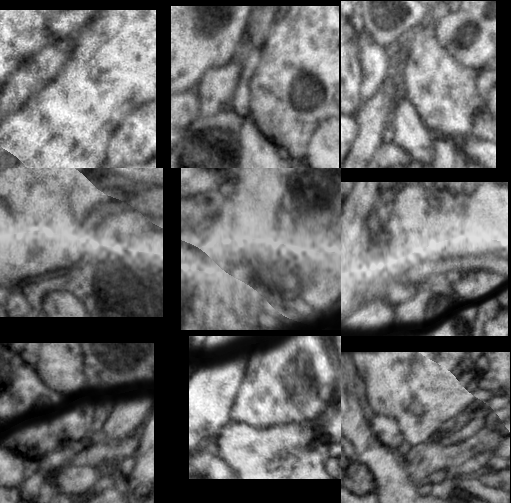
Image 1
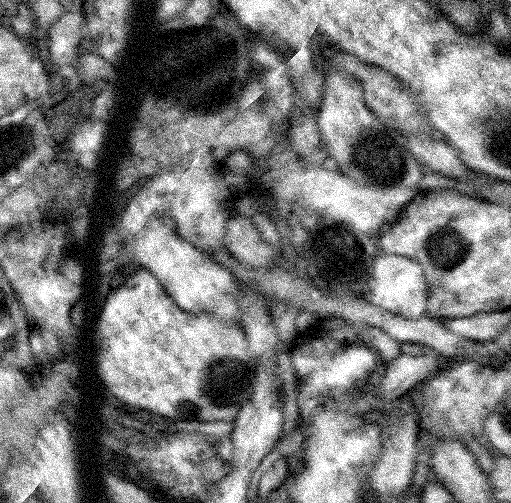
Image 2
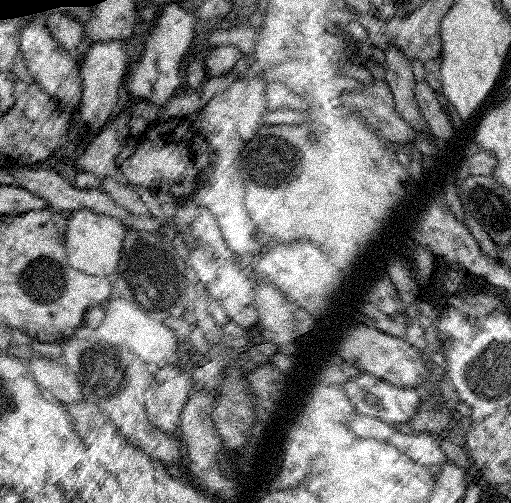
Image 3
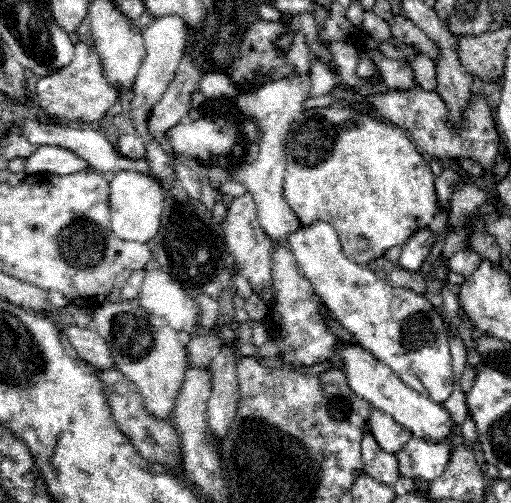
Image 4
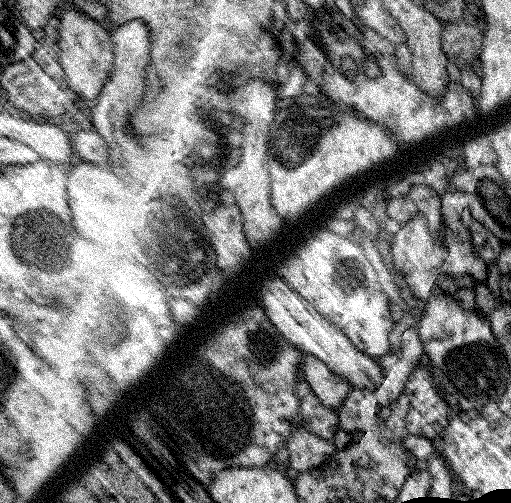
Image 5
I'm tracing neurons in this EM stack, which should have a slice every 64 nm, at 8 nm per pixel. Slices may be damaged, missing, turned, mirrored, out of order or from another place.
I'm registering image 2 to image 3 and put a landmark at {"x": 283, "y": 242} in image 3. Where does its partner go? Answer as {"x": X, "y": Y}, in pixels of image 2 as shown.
{"x": 206, "y": 305}

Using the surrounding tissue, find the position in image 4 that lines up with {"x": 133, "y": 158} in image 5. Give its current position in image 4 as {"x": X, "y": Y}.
{"x": 160, "y": 150}

